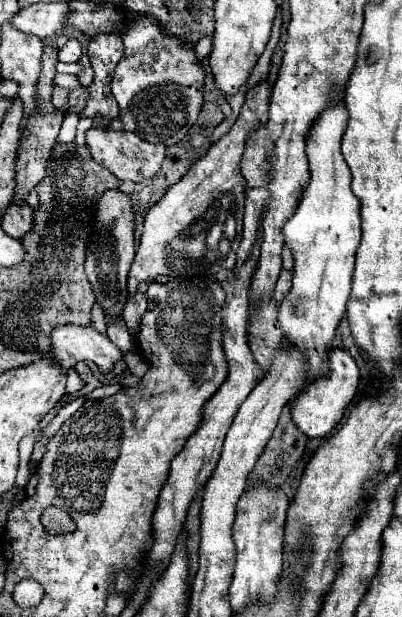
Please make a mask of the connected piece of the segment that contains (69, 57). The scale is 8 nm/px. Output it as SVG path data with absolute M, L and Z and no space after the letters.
M70 38L66 42L66 46L60 50L60 62L78 62L82 56L82 48L80 48L80 42Z

